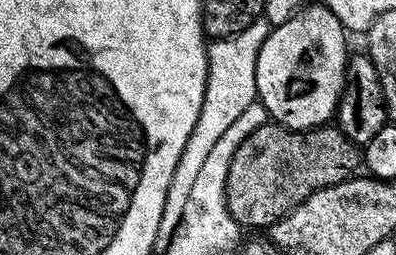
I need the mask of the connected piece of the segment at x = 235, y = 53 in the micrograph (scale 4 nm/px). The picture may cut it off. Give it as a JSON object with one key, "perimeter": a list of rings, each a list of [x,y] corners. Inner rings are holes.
{"perimeter":[[[264,18],[255,19],[249,28],[233,37],[221,38],[208,45],[207,84],[201,112],[191,133],[186,154],[208,154],[211,156],[223,134],[254,104],[256,92],[256,62],[261,44],[268,37],[271,25]]]}

